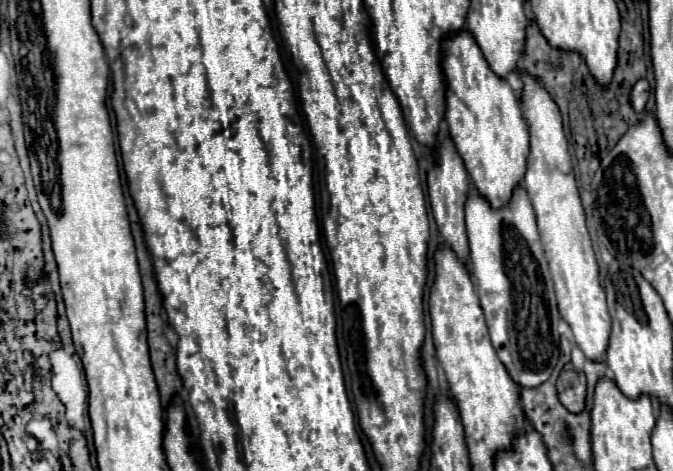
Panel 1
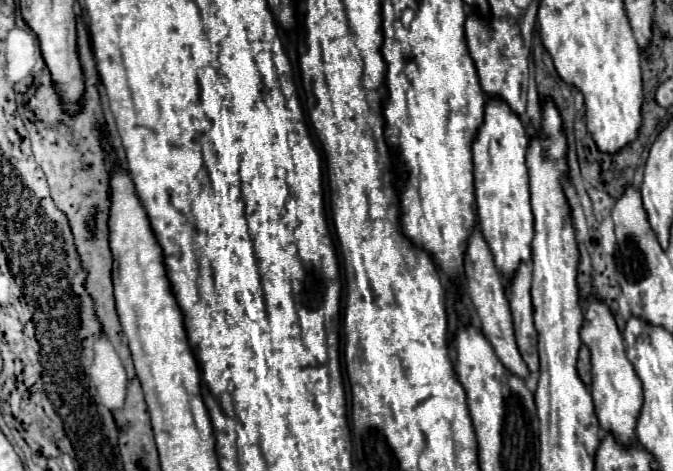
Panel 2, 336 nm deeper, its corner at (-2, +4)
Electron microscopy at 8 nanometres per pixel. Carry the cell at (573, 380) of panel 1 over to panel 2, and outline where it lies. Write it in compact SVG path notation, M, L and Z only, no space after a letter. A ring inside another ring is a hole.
M581 346L579 360L577 360L577 372L585 386L591 386L591 364L589 364L589 350L587 346Z

